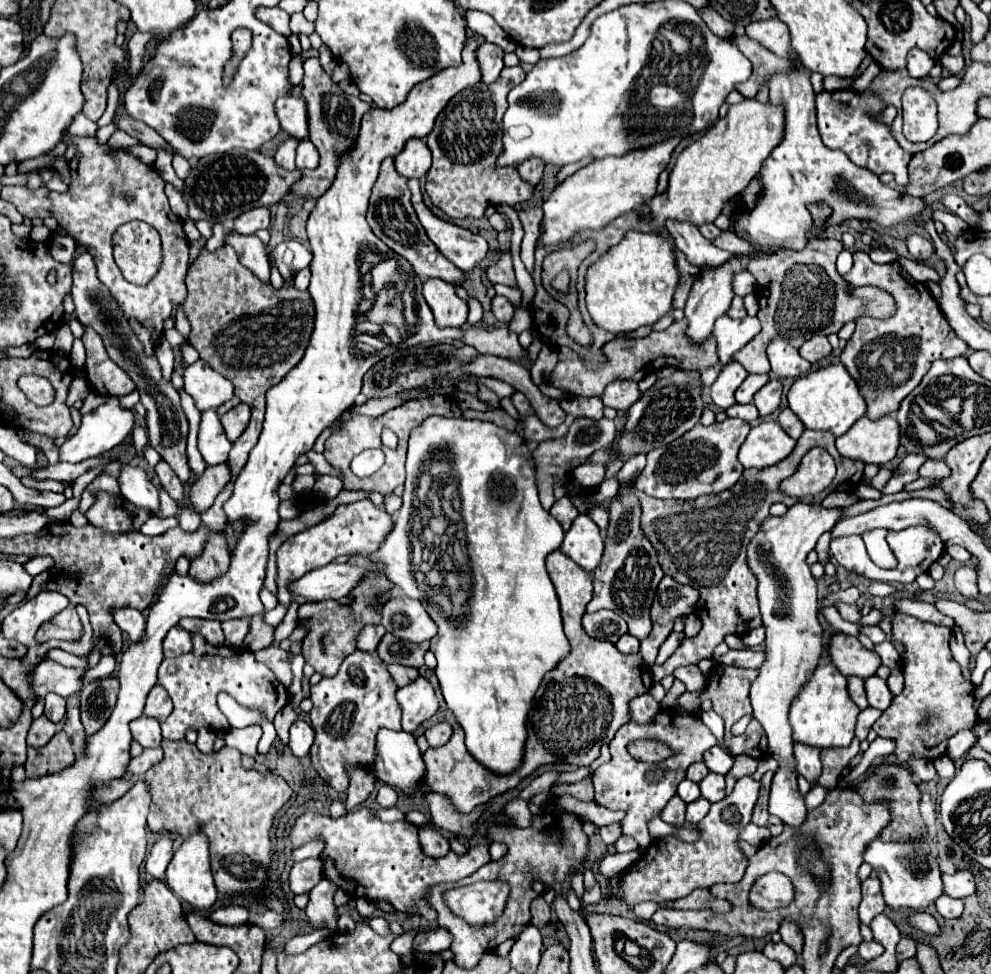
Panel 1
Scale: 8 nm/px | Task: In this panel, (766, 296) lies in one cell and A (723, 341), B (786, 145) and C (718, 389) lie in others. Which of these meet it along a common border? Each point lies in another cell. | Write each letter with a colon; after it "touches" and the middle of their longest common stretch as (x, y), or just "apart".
A: touches (752, 338)
B: touches (795, 250)
C: touches (741, 364)

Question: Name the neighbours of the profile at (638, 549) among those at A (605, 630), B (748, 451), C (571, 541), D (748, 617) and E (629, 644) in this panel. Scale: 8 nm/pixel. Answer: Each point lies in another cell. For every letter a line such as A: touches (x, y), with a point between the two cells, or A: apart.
A: touches (615, 612)
B: apart
C: touches (601, 556)
D: touches (643, 532)
E: touches (633, 635)

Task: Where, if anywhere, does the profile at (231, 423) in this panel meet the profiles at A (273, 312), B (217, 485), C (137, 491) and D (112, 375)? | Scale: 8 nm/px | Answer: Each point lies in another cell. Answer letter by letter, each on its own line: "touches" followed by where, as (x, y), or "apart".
A: touches (247, 423)
B: apart
C: apart
D: apart

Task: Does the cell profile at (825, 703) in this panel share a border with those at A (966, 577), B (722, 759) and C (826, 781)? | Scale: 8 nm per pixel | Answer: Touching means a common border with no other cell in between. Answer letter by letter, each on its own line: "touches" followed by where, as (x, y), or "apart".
A: apart
B: apart
C: touches (838, 747)

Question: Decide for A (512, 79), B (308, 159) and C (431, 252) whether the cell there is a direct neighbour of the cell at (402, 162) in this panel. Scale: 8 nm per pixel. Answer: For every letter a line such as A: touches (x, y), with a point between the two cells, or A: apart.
A: touches (431, 156)
B: apart
C: touches (397, 171)

